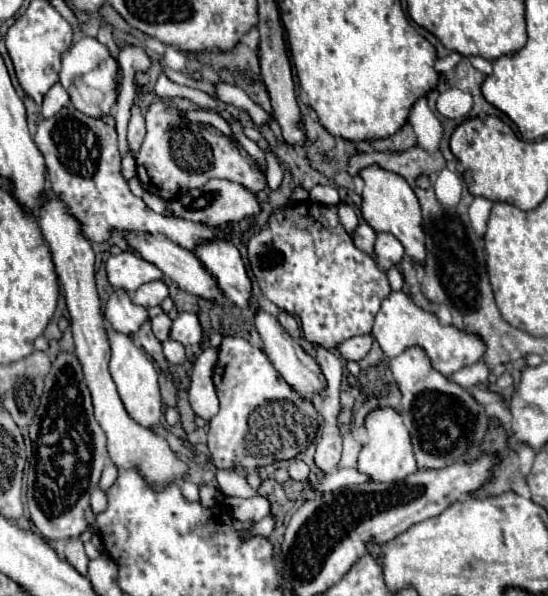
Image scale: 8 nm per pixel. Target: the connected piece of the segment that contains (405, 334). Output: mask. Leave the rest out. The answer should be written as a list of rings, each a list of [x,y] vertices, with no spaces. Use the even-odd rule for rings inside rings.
[[[390,292],[388,298],[384,298],[376,320],[372,328],[372,338],[380,344],[386,358],[394,358],[400,352],[404,352],[408,346],[420,346],[430,356],[432,368],[444,376],[480,362],[484,354],[484,342],[476,338],[476,334],[468,334],[464,330],[458,330],[456,326],[442,326],[432,314],[424,312],[422,308],[414,306],[412,300],[404,292]]]

